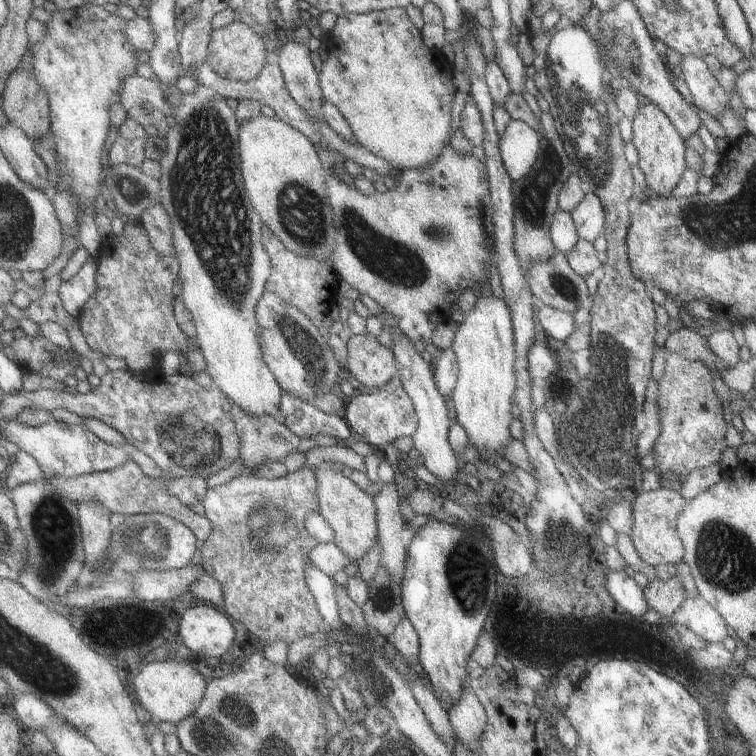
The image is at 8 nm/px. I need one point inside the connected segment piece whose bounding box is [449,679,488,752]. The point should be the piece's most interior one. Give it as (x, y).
(469, 718)

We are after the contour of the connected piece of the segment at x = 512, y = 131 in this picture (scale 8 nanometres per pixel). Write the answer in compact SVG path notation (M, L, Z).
M511 119L500 136L500 154L510 178L517 181L528 176L538 160L542 136L518 119Z

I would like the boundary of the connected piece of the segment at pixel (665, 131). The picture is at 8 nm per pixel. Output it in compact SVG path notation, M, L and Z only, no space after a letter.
M641 104L632 120L632 144L638 151L641 178L645 188L650 189L651 196L670 196L672 189L678 184L687 164L685 161L685 140L670 119L655 104Z

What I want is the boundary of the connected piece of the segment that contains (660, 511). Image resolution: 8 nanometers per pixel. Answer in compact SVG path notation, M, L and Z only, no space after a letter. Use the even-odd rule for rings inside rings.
M665 483L656 490L641 491L632 496L632 528L629 532L633 545L642 560L649 565L676 565L683 560L685 548L677 535L677 518L688 502L675 485Z

